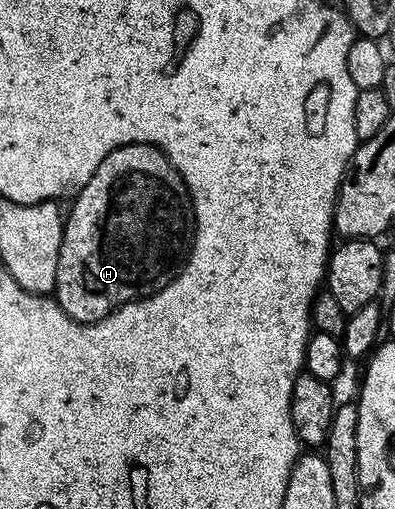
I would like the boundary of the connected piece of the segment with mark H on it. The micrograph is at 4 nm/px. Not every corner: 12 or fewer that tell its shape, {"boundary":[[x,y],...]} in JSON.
{"boundary":[[157,146],[73,195],[53,297],[77,322],[163,290],[194,209]]}

